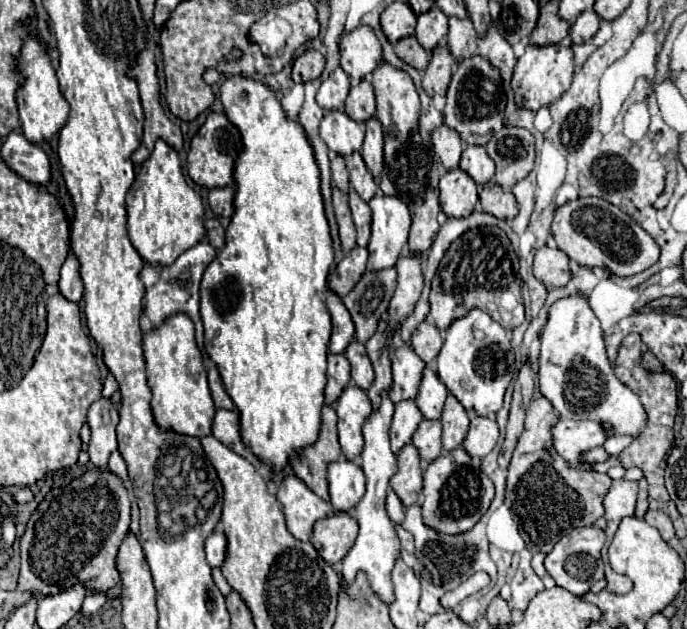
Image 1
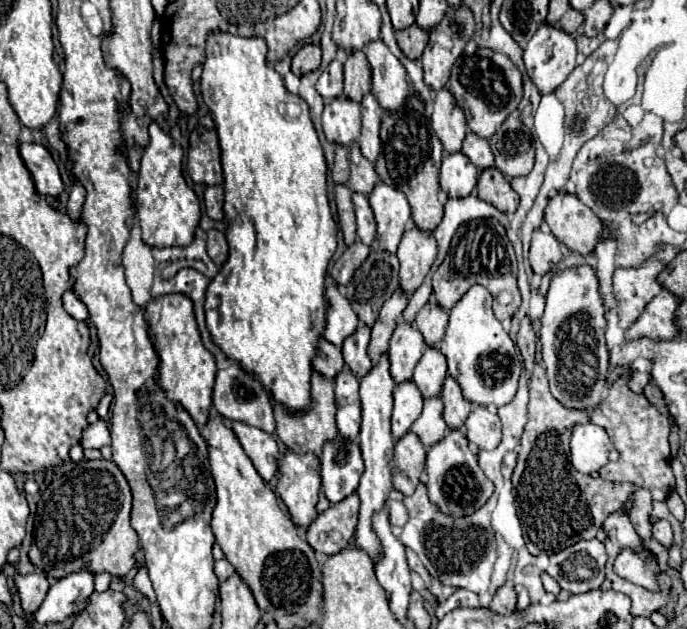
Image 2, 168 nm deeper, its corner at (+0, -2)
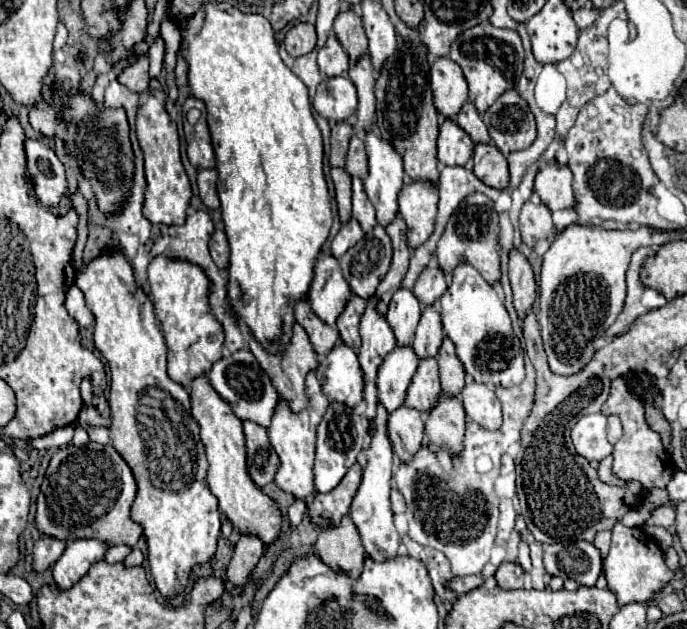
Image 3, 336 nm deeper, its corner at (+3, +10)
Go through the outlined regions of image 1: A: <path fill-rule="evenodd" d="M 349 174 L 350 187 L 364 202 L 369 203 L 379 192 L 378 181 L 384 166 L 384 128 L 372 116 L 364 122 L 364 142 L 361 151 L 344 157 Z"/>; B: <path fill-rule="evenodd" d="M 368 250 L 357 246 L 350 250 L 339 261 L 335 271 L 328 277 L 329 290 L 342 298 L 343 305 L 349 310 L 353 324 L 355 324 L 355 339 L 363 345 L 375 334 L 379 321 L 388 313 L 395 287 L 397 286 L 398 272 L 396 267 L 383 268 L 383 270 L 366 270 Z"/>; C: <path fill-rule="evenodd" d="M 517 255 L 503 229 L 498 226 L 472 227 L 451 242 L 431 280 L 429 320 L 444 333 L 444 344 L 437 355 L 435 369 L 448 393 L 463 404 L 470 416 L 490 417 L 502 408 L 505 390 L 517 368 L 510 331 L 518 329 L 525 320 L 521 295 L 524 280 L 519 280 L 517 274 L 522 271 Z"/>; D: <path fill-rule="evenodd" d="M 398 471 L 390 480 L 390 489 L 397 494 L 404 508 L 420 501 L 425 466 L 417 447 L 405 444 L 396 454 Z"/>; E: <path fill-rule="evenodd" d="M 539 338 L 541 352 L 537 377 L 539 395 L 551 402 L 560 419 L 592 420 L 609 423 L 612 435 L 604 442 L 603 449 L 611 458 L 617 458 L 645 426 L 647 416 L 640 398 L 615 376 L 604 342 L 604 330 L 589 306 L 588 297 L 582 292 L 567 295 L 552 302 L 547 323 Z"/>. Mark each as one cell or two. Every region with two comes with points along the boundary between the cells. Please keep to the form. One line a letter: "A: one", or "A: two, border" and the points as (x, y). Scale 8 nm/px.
A: two, border (360, 151), (359, 153), (366, 167), (377, 181)
B: two, border (366, 270), (354, 284), (342, 298)
C: two, border (509, 332), (486, 311), (476, 306), (457, 317), (444, 333)
D: one
E: one

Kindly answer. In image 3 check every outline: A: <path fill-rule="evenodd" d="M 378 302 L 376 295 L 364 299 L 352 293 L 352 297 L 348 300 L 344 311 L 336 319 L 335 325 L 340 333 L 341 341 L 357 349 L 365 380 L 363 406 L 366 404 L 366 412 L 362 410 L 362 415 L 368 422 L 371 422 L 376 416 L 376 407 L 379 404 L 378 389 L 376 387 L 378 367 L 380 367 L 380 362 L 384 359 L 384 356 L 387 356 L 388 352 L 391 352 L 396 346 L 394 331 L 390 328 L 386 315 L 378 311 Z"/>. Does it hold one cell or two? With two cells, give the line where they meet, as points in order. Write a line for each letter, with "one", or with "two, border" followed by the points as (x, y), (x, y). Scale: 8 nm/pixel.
A: two, border (367, 299), (359, 320), (358, 331), (361, 343), (357, 348)

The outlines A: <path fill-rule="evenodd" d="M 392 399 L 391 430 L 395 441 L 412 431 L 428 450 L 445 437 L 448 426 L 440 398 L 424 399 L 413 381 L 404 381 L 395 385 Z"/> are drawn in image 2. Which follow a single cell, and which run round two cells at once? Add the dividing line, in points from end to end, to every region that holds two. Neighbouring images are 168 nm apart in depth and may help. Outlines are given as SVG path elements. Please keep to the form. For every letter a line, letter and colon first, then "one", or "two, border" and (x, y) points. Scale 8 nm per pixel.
A: two, border (424, 399), (422, 410), (412, 422), (410, 430)

